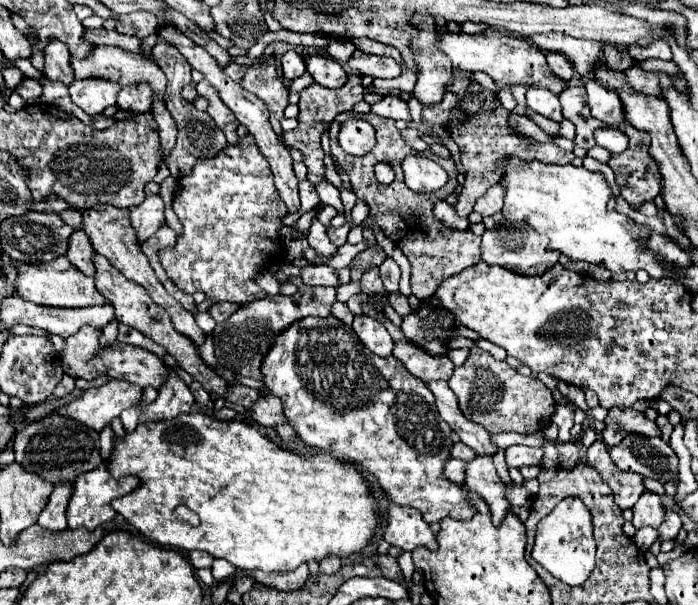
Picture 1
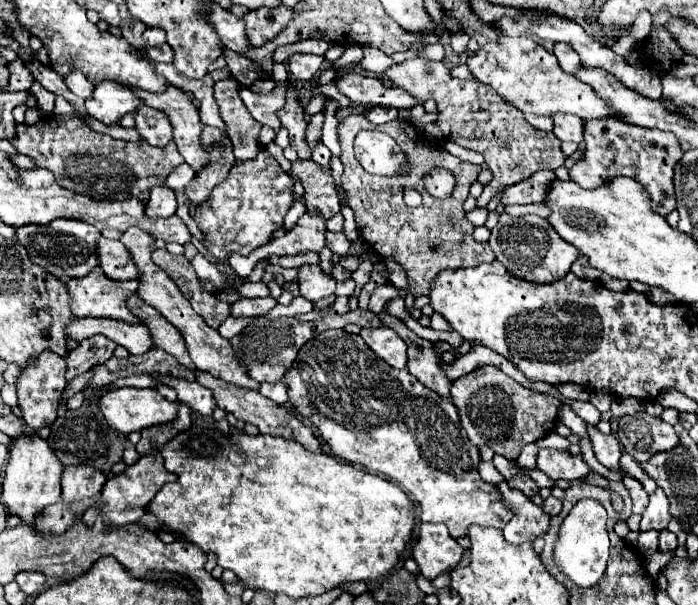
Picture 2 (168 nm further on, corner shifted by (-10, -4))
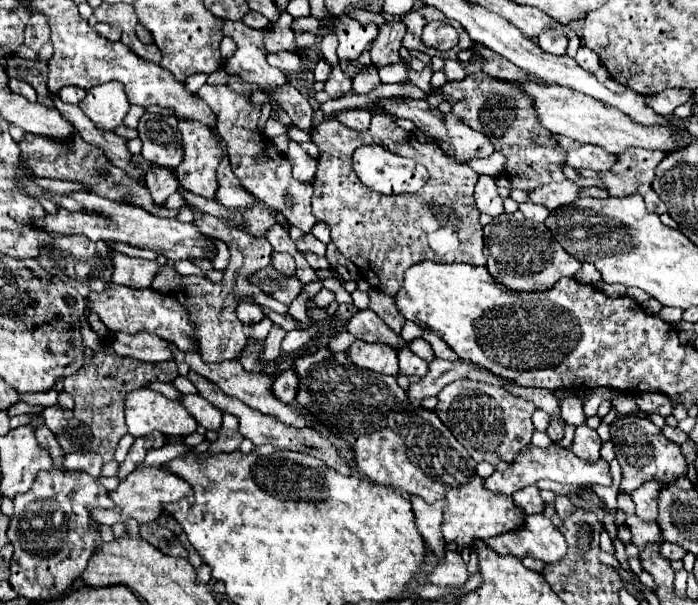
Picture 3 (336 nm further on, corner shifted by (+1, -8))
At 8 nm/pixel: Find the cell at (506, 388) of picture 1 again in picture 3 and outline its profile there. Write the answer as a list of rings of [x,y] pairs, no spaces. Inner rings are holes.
[[[457,380],[445,386],[437,398],[439,398],[439,404],[435,408],[437,416],[453,432],[453,436],[467,448],[475,462],[491,462],[493,466],[497,466],[499,462],[513,462],[517,452],[521,452],[521,448],[525,448],[531,442],[531,436],[535,432],[535,426],[531,422],[531,416],[537,410],[535,404],[515,398],[501,386],[493,388],[493,384],[477,384],[477,380]]]

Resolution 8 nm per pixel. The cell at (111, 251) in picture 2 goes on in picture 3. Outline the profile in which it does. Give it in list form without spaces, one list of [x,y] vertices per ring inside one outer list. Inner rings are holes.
[[[117,250],[109,252],[113,262],[113,282],[123,284],[129,288],[149,288],[151,278],[155,276],[159,264],[155,260],[143,260],[143,258],[131,258],[127,254],[121,254]]]

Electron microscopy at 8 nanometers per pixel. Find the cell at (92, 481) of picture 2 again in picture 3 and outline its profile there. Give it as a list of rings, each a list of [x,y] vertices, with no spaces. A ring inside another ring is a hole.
[[[75,452],[75,454],[65,456],[65,472],[89,472],[89,476],[99,478],[101,466],[103,466],[101,456],[97,456],[93,452],[89,452],[89,454]]]

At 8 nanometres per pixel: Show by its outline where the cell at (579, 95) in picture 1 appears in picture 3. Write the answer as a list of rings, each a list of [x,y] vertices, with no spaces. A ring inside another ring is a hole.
[[[627,148],[621,156],[617,156],[615,168],[599,172],[599,180],[603,182],[609,196],[625,196],[625,194],[641,194],[649,212],[663,214],[667,206],[653,192],[653,176],[657,164],[665,158],[665,152],[645,150],[645,148]]]

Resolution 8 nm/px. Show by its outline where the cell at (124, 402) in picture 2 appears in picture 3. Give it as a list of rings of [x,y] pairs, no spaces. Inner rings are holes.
[[[139,388],[125,396],[125,420],[129,434],[139,438],[153,430],[165,436],[187,436],[197,428],[195,418],[177,402],[149,388]]]

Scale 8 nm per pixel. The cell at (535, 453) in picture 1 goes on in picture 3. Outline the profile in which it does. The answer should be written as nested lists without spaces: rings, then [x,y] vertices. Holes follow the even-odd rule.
[[[551,444],[549,448],[537,448],[537,446],[525,446],[517,458],[511,462],[511,466],[505,472],[493,472],[489,478],[485,478],[485,488],[489,488],[491,492],[497,494],[513,494],[529,484],[535,484],[541,478],[549,478],[555,480],[559,484],[603,484],[609,486],[611,484],[611,474],[609,474],[609,464],[605,460],[599,460],[595,464],[587,464],[583,460],[579,460],[571,450],[567,448],[559,448],[557,444]]]

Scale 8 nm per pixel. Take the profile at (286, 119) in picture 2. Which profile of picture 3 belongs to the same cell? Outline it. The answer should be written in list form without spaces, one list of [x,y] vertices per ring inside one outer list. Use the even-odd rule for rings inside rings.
[[[289,140],[289,150],[287,150],[287,160],[293,166],[293,176],[297,176],[297,180],[303,182],[311,182],[317,170],[317,160],[313,160],[297,142]]]

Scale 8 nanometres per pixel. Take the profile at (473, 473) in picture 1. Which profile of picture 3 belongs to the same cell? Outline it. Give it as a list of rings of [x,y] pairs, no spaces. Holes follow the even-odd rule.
[[[543,514],[525,516],[525,526],[521,526],[517,532],[505,532],[505,536],[489,538],[487,544],[501,556],[533,556],[543,562],[557,562],[567,552],[563,534]]]

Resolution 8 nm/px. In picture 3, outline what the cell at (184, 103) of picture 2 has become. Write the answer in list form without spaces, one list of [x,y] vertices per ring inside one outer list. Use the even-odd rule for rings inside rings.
[[[179,120],[179,134],[183,140],[183,162],[177,166],[181,186],[203,198],[215,198],[215,168],[221,160],[217,136],[197,120]]]

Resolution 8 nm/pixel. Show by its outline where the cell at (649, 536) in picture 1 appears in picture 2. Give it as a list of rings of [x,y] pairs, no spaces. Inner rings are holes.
[[[670,530],[660,532],[660,552],[674,552],[678,546],[676,542],[676,534]]]

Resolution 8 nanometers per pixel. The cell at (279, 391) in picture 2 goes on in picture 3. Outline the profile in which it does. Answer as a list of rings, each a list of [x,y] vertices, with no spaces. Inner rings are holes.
[[[291,368],[283,370],[275,380],[273,380],[273,386],[271,386],[271,392],[277,400],[289,404],[293,402],[295,398],[295,392],[297,392],[297,376]]]

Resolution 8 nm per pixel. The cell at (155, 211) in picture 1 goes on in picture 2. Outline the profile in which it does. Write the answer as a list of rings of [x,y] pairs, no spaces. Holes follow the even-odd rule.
[[[154,186],[150,190],[150,200],[148,200],[148,216],[152,218],[168,218],[174,216],[178,208],[176,194],[168,186]]]

